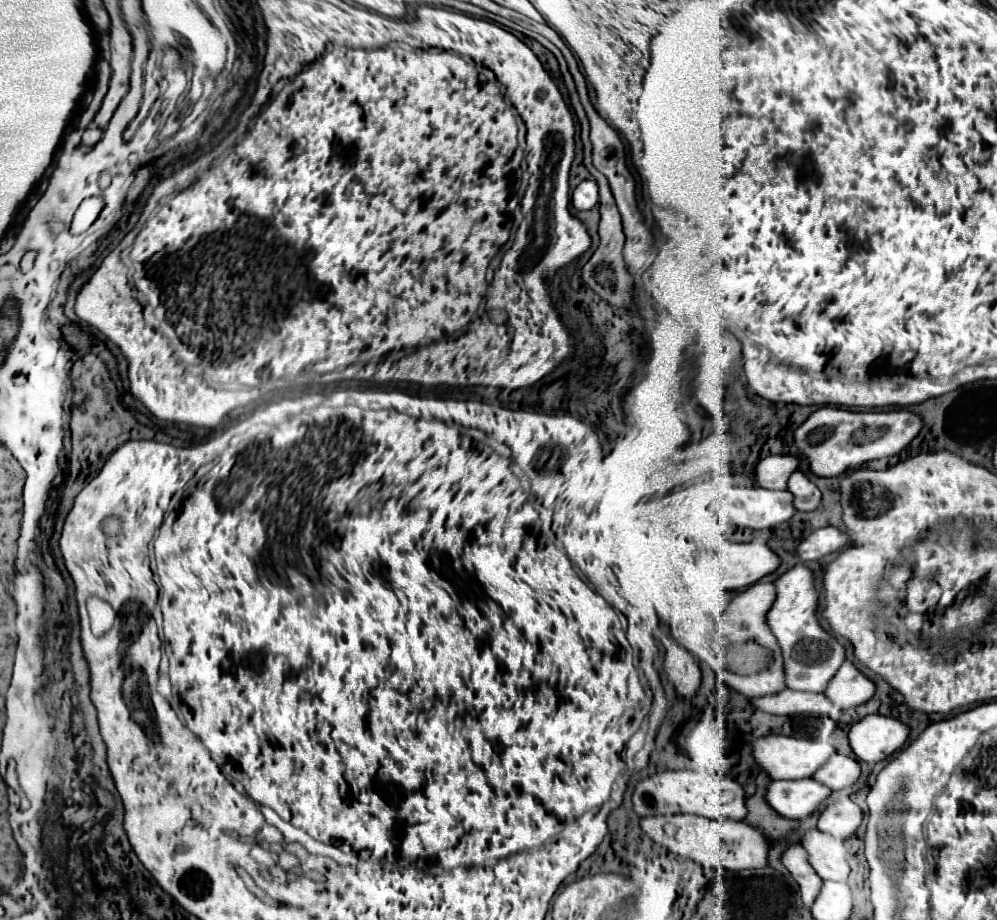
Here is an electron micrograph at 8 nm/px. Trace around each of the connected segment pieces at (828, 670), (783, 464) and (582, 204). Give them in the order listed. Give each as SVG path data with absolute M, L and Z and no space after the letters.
M798 563L794 569L778 577L774 583L778 587L778 599L770 609L768 619L770 629L774 631L782 647L786 663L786 683L794 691L824 693L828 683L844 663L844 645L830 631L826 631L820 619L816 617L820 599L818 577L808 567Z
M770 455L758 463L756 481L766 489L788 489L788 479L798 465L800 459L794 455Z
M582 181L572 191L572 205L578 211L588 211L598 203L598 187L596 181Z

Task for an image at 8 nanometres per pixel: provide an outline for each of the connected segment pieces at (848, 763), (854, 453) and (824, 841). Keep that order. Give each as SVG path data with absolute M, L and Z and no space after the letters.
M834 755L826 767L818 769L818 775L814 779L820 779L820 783L826 783L834 791L840 791L844 787L852 787L860 779L860 763L856 759L850 759L846 755Z
M822 407L814 411L794 433L794 441L810 461L812 473L820 477L838 477L868 461L892 457L904 451L922 431L924 421L910 409L896 411L848 411Z
M814 829L802 837L802 845L810 855L810 865L822 879L848 881L850 865L846 859L846 847L840 839Z

